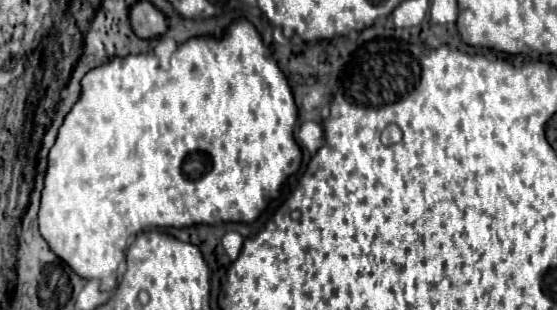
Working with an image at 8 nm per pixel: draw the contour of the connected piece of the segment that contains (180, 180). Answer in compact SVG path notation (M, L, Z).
M237 20L229 26L227 36L219 42L213 38L191 38L181 44L177 52L171 56L169 68L161 68L159 58L155 54L137 54L125 58L113 58L109 64L99 66L85 74L81 80L81 96L77 104L67 114L63 126L59 128L59 136L49 152L49 170L45 176L45 188L41 196L39 210L39 228L41 236L47 240L49 248L67 262L81 278L99 280L103 292L113 292L117 288L117 270L119 264L125 262L125 252L129 240L147 228L187 228L197 224L219 224L219 222L255 222L263 210L279 198L283 184L289 176L293 176L301 166L301 150L295 142L293 130L297 122L297 106L293 100L293 92L287 84L287 78L279 70L273 60L269 48L261 42L255 26L249 20Z

